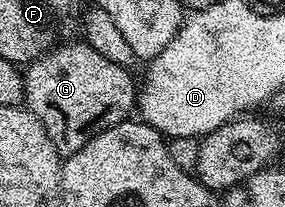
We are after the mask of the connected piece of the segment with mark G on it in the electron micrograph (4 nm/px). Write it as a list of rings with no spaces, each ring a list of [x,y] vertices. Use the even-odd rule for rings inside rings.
[[[86,42],[64,43],[43,52],[23,69],[22,75],[28,111],[40,119],[56,151],[67,158],[82,150],[102,130],[133,115],[138,104],[138,84],[132,81],[129,69],[110,62],[110,58],[102,58]]]

